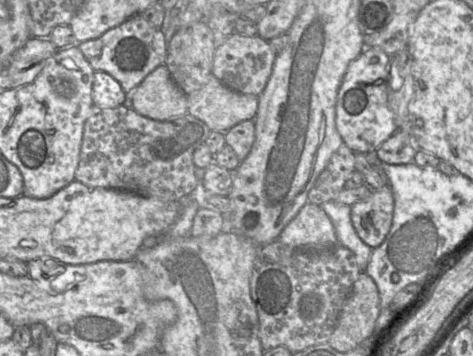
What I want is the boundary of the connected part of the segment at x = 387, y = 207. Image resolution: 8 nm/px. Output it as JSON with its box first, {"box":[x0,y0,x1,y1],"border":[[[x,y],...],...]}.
{"box":[351,185,394,249],"border":[[[390,185],[371,190],[362,200],[351,205],[351,221],[361,240],[372,249],[382,244],[387,236],[393,219],[394,196]]]}

